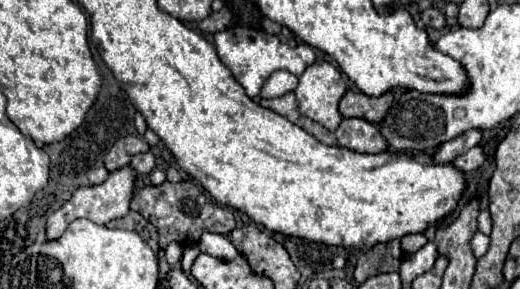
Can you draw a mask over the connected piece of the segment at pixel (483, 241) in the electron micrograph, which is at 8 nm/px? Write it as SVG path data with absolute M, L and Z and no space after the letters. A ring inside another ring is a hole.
M477 232L477 234L473 236L473 240L471 240L471 248L473 248L473 254L475 254L477 258L481 258L481 256L487 252L487 248L489 248L489 236Z

